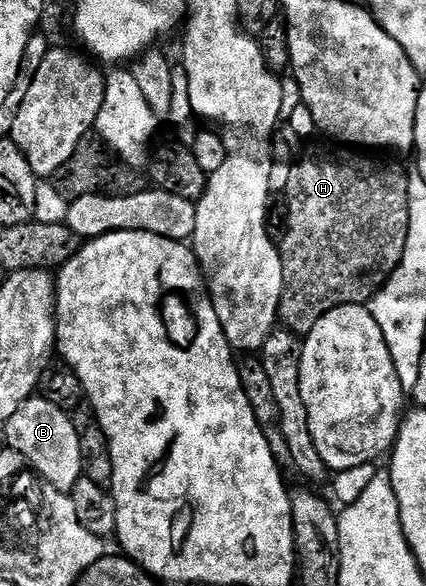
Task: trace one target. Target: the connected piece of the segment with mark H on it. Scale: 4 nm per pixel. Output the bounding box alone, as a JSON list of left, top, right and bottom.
[278,150,410,338]

